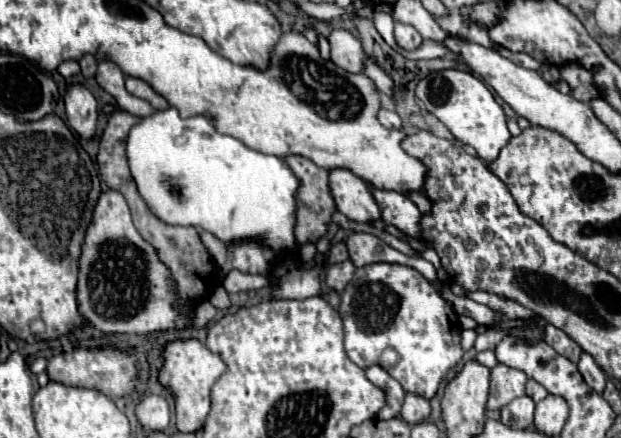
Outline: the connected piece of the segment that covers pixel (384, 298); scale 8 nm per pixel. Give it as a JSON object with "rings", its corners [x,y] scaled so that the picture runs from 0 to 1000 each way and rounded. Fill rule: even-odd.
{"rings":[[[593,603],[573,616],[567,644],[548,671],[554,731],[554,795],[583,840],[609,831],[622,795],[641,804],[641,831],[625,849],[654,895],[696,909],[718,849],[744,822],[741,740],[728,699],[676,621],[644,603]]]}

